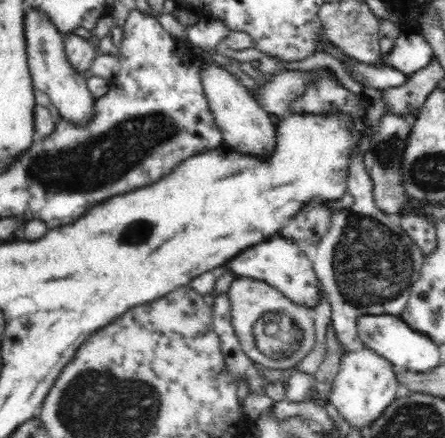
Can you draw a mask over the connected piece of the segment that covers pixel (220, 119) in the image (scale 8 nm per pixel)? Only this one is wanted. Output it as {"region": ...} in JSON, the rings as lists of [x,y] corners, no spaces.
{"region":[[[202,62],[200,71],[201,84],[208,100],[209,110],[223,137],[224,146],[250,156],[266,156],[273,152],[276,143],[276,126],[270,114],[250,93],[250,90],[226,67],[216,62]]]}

